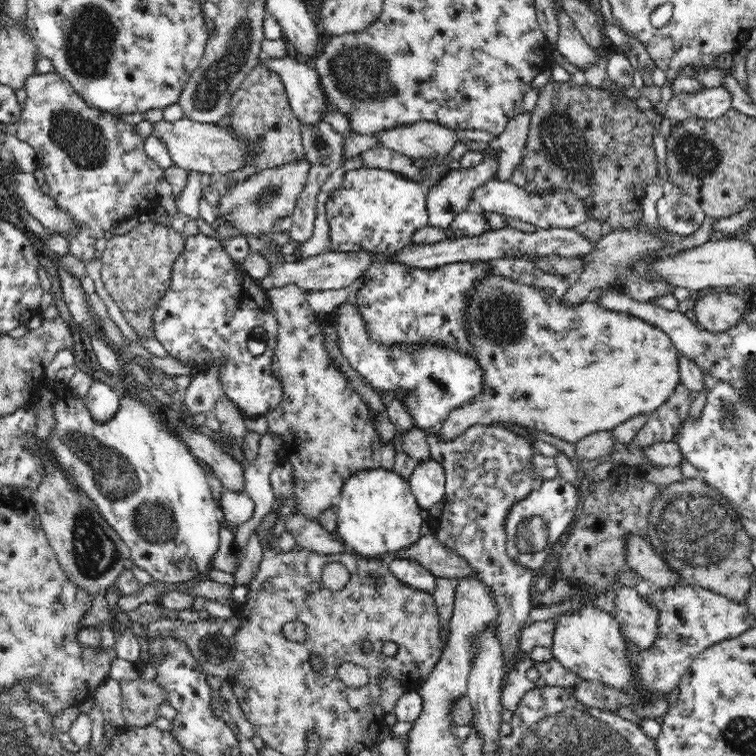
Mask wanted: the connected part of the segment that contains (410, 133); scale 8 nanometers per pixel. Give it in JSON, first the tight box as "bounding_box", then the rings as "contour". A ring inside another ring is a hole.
{"bounding_box":[373,121,459,161],"contour":[[[432,121],[396,126],[392,130],[382,130],[373,136],[378,137],[380,146],[411,159],[434,159],[438,156],[441,161],[459,141],[455,130]]]}

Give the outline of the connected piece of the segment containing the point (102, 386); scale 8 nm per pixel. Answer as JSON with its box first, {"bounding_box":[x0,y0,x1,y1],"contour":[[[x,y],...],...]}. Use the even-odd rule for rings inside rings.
{"bounding_box":[84,381,119,423],"contour":[[[93,381],[88,393],[84,397],[86,407],[92,413],[92,419],[105,423],[111,419],[119,409],[118,394],[108,384]]]}

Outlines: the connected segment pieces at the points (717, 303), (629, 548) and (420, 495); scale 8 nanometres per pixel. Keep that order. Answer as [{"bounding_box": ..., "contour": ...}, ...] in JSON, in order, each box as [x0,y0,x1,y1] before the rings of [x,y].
[{"bounding_box":[692,290,751,333],"contour":[[[721,290],[696,300],[692,316],[707,331],[721,333],[736,326],[749,309],[751,302],[742,294]]]},{"bounding_box":[625,535,684,588],"contour":[[[628,535],[625,538],[625,563],[643,580],[652,582],[654,588],[684,584],[679,574],[669,568],[649,541],[638,535]]]},{"bounding_box":[408,458,445,510],"contour":[[[432,458],[420,461],[414,467],[408,482],[418,506],[423,510],[431,510],[444,498],[445,470]]]}]

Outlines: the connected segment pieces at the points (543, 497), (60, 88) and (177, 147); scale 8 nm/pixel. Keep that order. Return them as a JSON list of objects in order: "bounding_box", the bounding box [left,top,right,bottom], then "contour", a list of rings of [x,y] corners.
[{"bounding_box":[506,476,580,572],"contour":[[[558,476],[543,480],[524,500],[518,500],[506,516],[506,551],[512,559],[538,572],[546,556],[560,546],[574,520],[580,493],[565,479]]]},{"bounding_box":[16,72,165,262],"contour":[[[56,72],[32,74],[26,78],[24,89],[27,99],[22,104],[16,135],[36,151],[38,167],[45,175],[45,184],[50,188],[50,195],[56,199],[55,204],[77,223],[77,228],[64,237],[70,245],[69,253],[85,262],[91,261],[95,256],[96,241],[102,239],[119,221],[152,212],[153,206],[158,204],[158,192],[154,188],[163,178],[165,169],[148,156],[144,140],[136,133],[135,125],[88,106],[66,77]]]},{"bounding_box":[152,118,248,174],"contour":[[[189,118],[176,122],[166,122],[164,119],[155,122],[152,135],[166,143],[174,166],[186,171],[214,174],[214,172],[236,172],[246,164],[246,146],[248,139],[238,137],[230,131],[230,127],[220,127],[216,123],[206,124]]]}]

